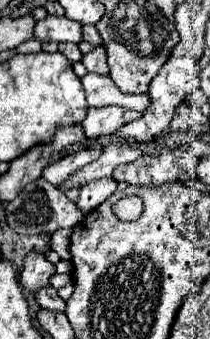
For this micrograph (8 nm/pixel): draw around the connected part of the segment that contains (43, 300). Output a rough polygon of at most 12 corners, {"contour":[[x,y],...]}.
{"contour":[[52,285],[36,293],[42,309],[64,313],[66,301]]}

